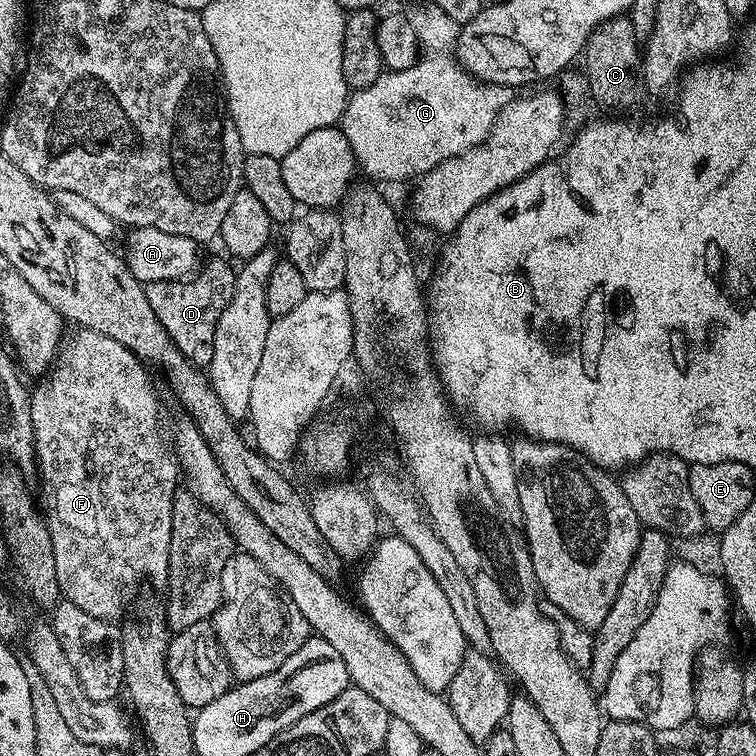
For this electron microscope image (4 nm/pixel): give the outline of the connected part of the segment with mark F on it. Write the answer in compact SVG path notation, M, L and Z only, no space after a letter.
M80 328L63 341L62 347L50 369L39 381L40 384L31 393L32 421L34 422L34 438L36 439L35 467L40 467L40 476L44 479L44 492L48 495L52 545L54 546L54 568L58 570L58 586L60 595L65 600L74 602L74 606L86 610L86 614L94 614L94 618L102 618L113 622L128 608L128 603L136 596L136 587L143 580L153 580L160 586L168 582L168 559L170 558L170 526L174 498L181 483L182 473L176 459L176 449L170 439L170 432L164 429L164 412L160 409L160 396L148 377L149 369L144 361L139 360L122 342L114 342L114 338L106 338L106 334L98 334L89 328Z

